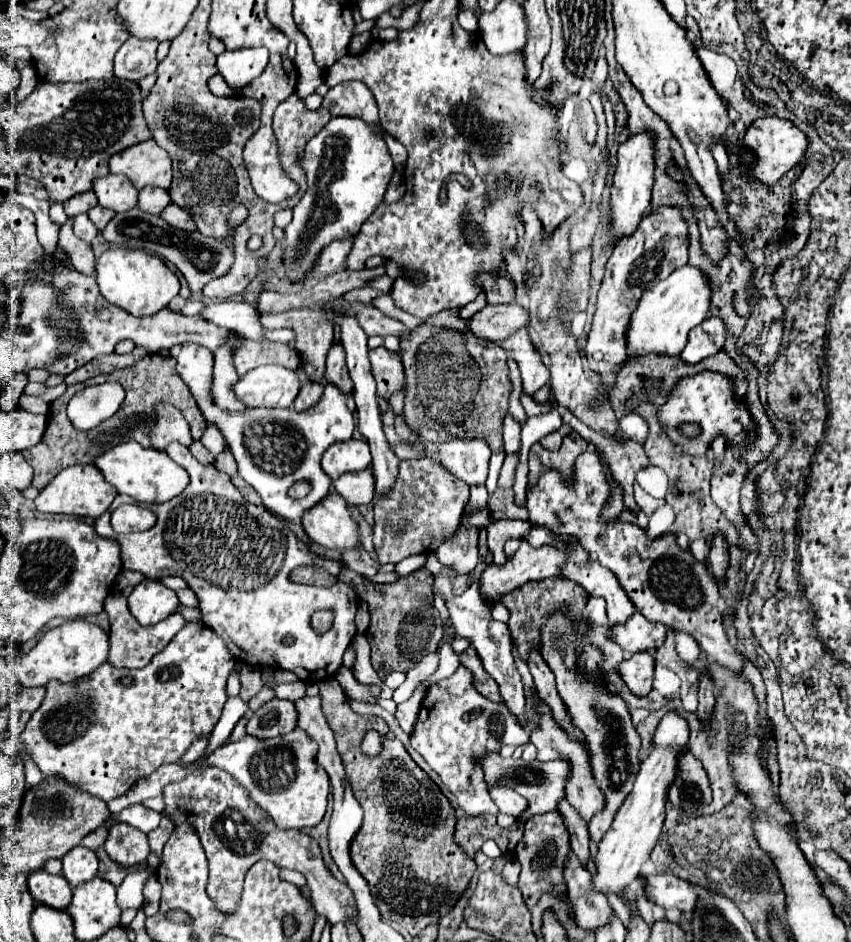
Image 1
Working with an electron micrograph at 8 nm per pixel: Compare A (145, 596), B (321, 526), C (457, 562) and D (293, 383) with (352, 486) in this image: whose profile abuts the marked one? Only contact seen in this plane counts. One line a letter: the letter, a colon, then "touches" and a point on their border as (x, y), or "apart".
A: apart
B: touches (341, 496)
C: apart
D: apart

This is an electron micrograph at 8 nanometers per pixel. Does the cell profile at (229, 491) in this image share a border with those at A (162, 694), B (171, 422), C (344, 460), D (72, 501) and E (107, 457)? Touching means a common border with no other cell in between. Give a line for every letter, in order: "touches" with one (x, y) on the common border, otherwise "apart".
A: touches (221, 640)
B: touches (177, 442)
C: apart
D: touches (107, 509)
E: touches (166, 500)

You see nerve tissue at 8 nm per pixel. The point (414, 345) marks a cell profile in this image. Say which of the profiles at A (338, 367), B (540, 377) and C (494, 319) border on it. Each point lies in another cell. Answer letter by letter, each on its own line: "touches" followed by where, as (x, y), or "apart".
A: apart
B: touches (504, 349)
C: touches (479, 337)

